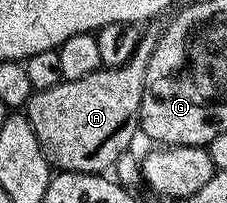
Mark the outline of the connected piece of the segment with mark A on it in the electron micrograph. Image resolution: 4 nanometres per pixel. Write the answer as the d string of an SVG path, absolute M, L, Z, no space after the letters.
M144 29L135 54L131 54L131 58L123 66L118 68L102 66L98 72L87 74L87 78L62 80L60 84L42 92L34 91L29 97L29 103L25 105L23 115L28 118L31 130L35 130L35 138L39 138L39 146L50 166L62 172L101 174L104 173L104 168L112 169L119 154L131 148L133 135L138 135L139 132L147 62L151 62L151 54L155 54L158 35L158 29Z

